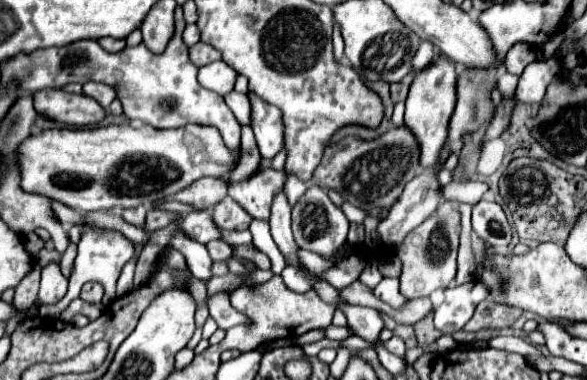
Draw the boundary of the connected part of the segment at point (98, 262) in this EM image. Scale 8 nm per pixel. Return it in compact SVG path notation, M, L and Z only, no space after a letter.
M80 225L84 229L80 243L78 243L78 255L76 255L76 263L74 263L74 271L70 277L70 285L66 295L60 299L55 305L41 305L39 308L39 316L53 317L58 319L60 314L70 305L70 303L78 297L80 289L84 283L88 281L98 281L104 285L106 295L104 295L104 305L112 303L116 299L116 281L120 277L122 267L132 259L134 255L134 243L130 239L126 239L120 231L114 229L102 229L102 227L92 227L92 225Z

